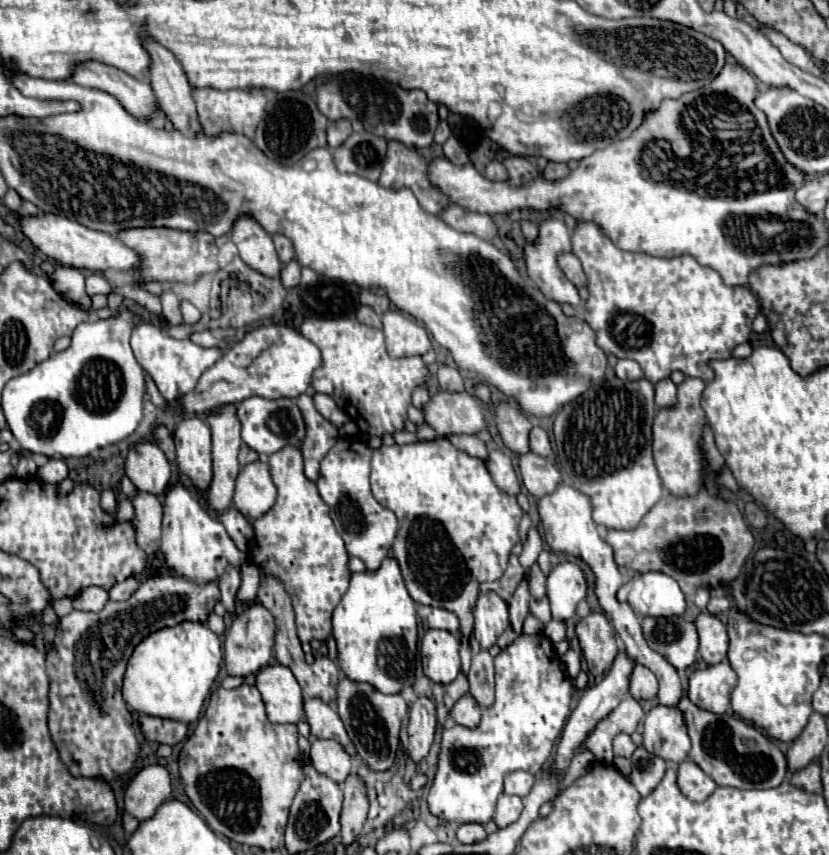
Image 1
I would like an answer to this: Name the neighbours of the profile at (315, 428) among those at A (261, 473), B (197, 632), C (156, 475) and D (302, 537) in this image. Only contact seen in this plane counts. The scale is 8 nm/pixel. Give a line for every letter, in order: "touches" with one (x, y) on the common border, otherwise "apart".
A: apart
B: apart
C: apart
D: touches (302, 467)

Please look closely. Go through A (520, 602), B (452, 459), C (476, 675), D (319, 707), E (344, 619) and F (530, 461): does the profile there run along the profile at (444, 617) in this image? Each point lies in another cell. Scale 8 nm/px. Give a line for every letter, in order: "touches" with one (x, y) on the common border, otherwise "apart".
A: apart
B: touches (445, 610)
C: apart
D: apart
E: touches (416, 612)
F: apart

